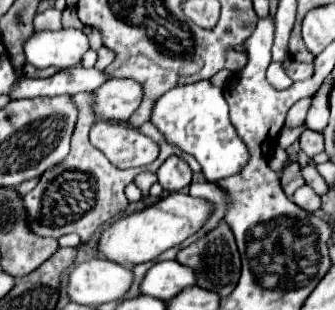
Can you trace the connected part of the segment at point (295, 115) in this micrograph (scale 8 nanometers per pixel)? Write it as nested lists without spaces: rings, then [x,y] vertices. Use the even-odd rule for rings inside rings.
[[[302,99],[298,101],[290,111],[288,111],[288,117],[286,117],[286,127],[288,129],[294,129],[294,127],[300,127],[304,125],[304,119],[306,119],[306,113],[308,113],[308,107],[310,107],[312,99]]]

